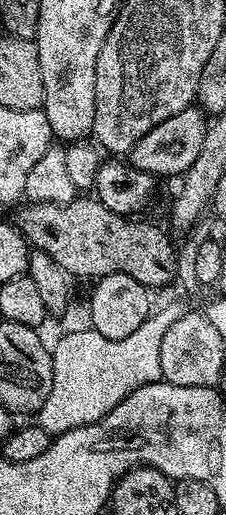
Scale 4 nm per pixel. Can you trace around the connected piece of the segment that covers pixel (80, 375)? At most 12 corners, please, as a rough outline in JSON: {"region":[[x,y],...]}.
{"region":[[165,304],[127,338],[91,326],[52,345],[36,413],[60,434],[103,419],[161,380]]}

